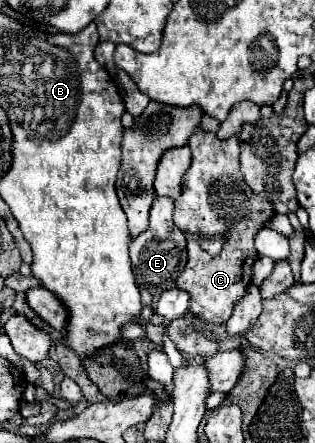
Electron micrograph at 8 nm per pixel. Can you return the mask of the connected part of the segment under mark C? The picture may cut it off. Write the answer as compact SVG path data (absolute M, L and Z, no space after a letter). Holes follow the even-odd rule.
M195 130L189 138L193 162L181 184L181 198L175 202L173 224L185 232L187 240L187 266L177 280L177 288L185 290L189 298L189 312L205 322L227 322L233 314L233 306L245 296L251 284L253 264L257 250L253 236L273 218L273 206L253 192L239 170L239 140L219 140L213 132ZM225 234L227 240L221 254L211 256L199 246L199 236Z

